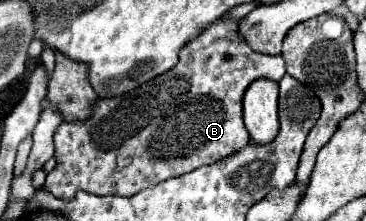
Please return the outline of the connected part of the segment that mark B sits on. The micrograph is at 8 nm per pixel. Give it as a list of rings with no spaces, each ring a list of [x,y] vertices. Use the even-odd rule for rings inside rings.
[[[220,19],[212,23],[196,39],[192,39],[190,45],[182,47],[180,61],[170,71],[136,87],[134,91],[98,99],[86,121],[62,123],[54,133],[56,167],[46,175],[42,189],[62,201],[72,201],[78,191],[88,191],[92,195],[132,197],[146,187],[154,187],[166,179],[190,173],[246,147],[250,143],[250,133],[242,123],[242,95],[246,87],[260,77],[280,81],[286,73],[286,65],[280,55],[272,57],[252,51],[236,33],[236,27],[238,21]]]

